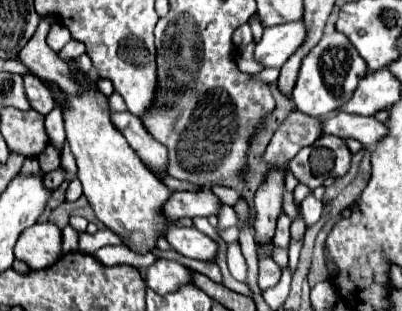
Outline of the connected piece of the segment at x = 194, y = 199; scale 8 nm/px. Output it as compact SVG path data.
M174 191L164 207L164 215L168 221L178 221L180 217L210 217L218 215L222 201L210 191Z

